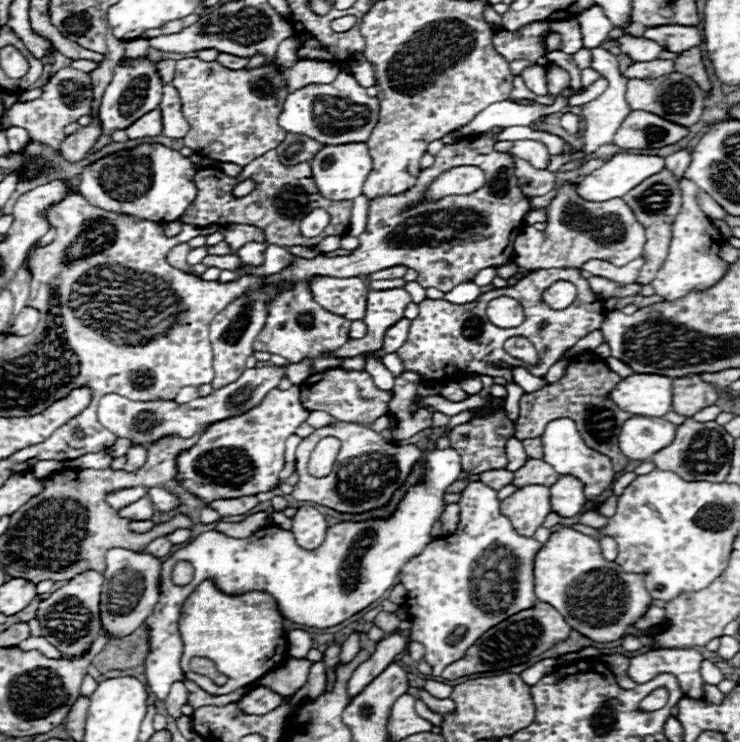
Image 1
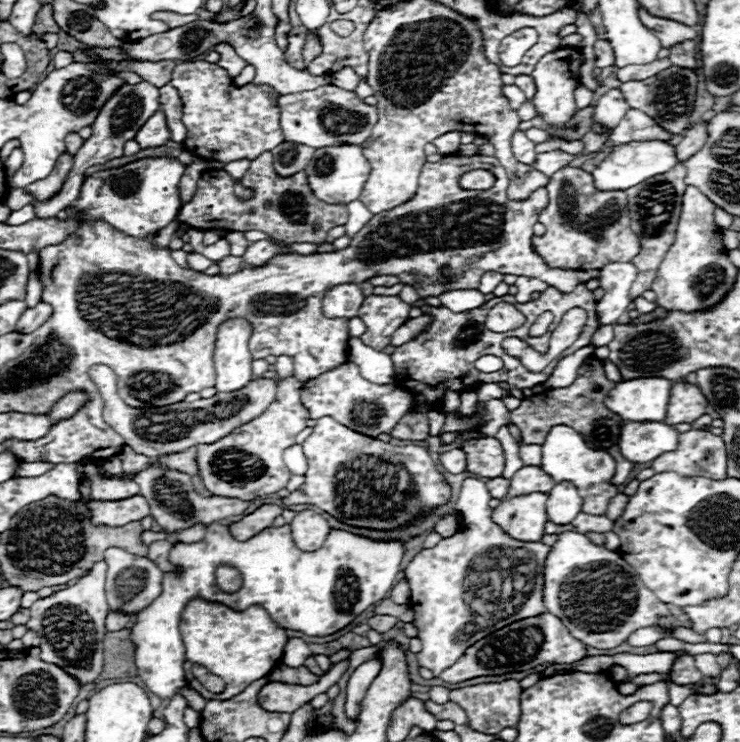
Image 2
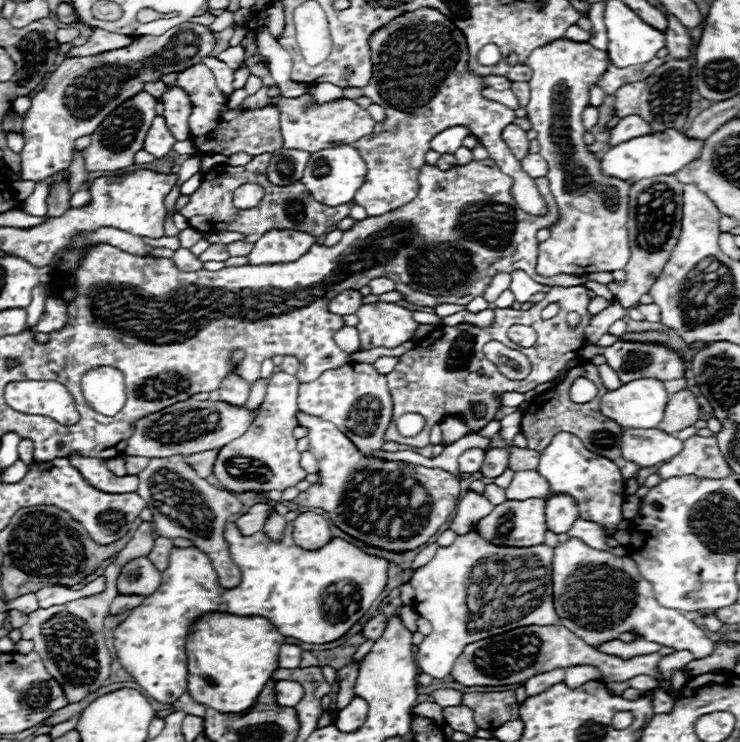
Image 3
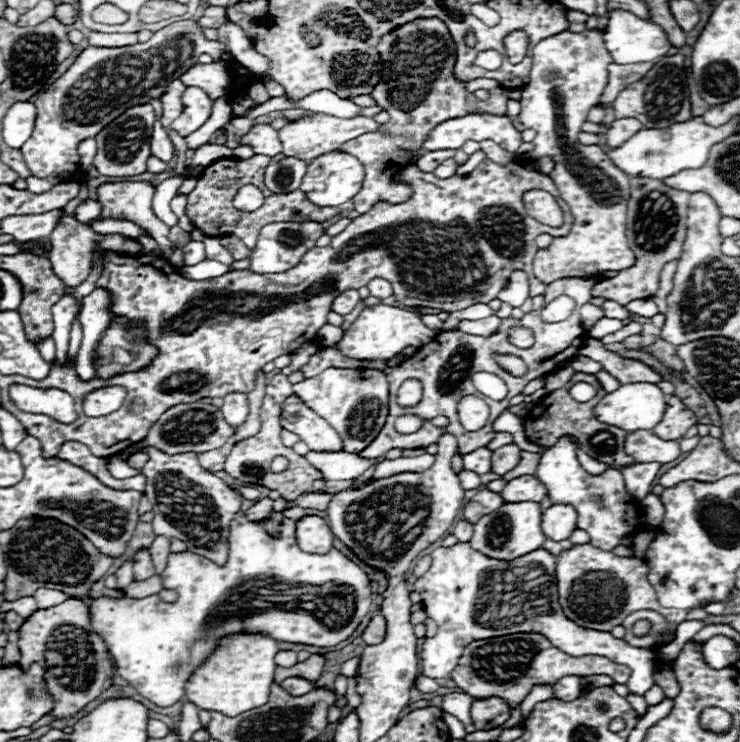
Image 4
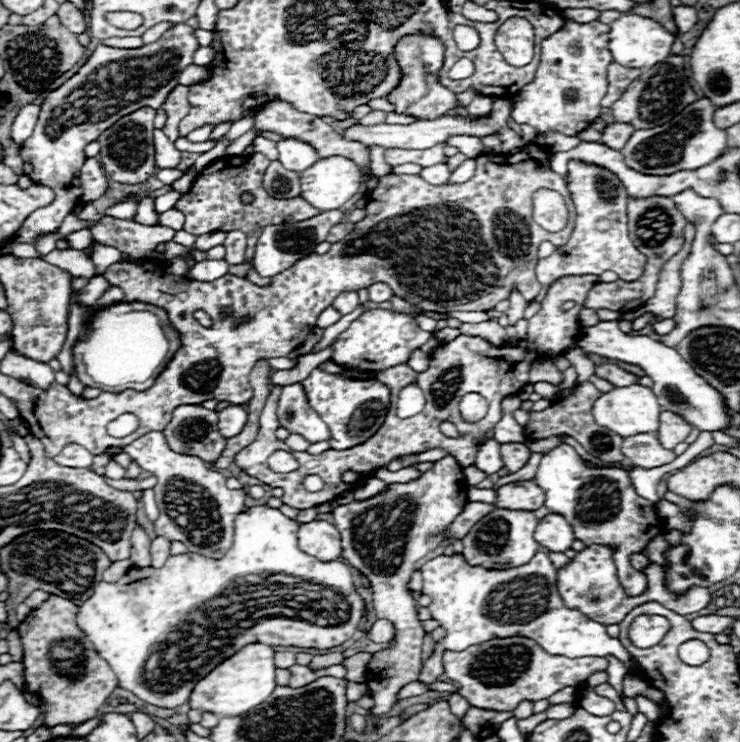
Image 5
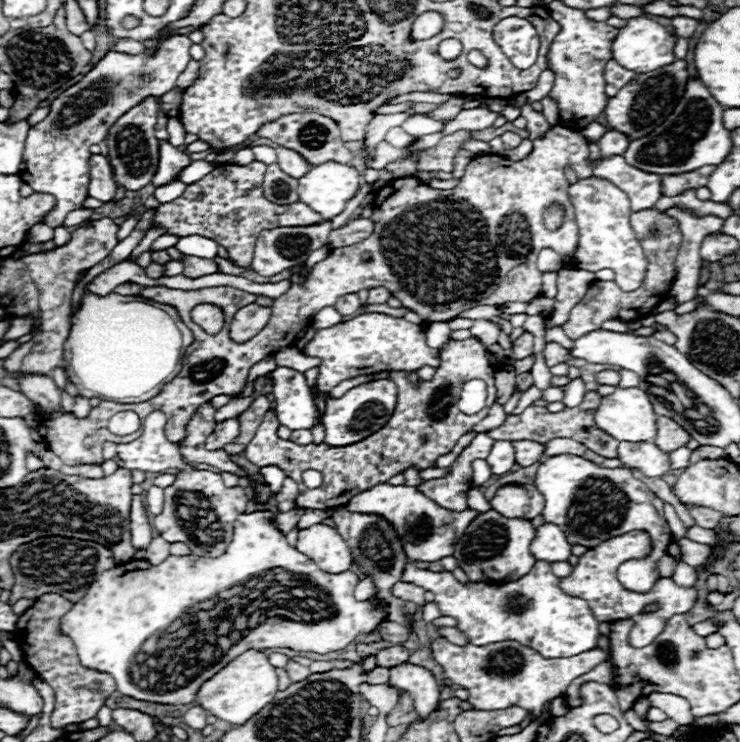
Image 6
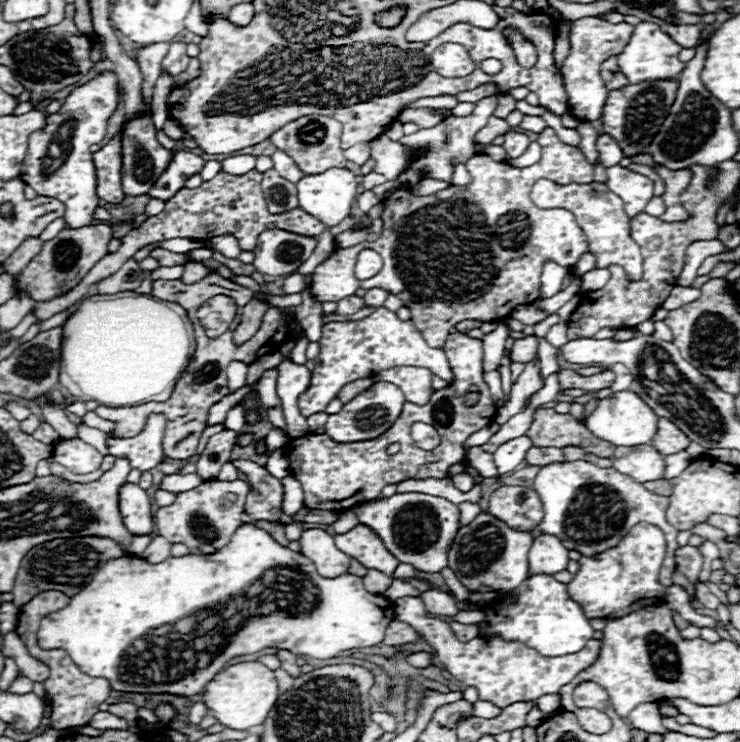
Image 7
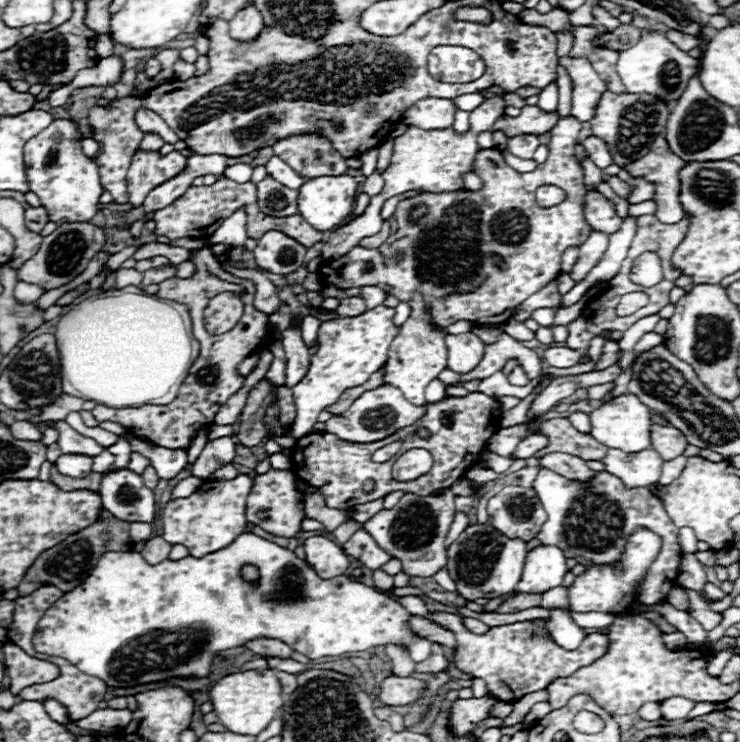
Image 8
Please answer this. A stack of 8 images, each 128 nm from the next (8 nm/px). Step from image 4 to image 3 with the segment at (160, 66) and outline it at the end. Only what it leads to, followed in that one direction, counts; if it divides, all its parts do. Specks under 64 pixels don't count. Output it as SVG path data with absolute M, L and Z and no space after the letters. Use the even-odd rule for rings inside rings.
M184 22L184 24L178 24L170 30L166 30L160 36L140 36L130 46L124 46L124 48L118 48L118 50L108 50L108 52L100 52L100 54L92 54L92 56L66 58L50 74L50 78L46 82L46 88L32 96L32 108L26 114L26 118L18 122L18 118L12 118L10 112L8 112L6 120L2 122L4 134L8 130L18 130L18 126L20 126L22 132L24 132L24 142L26 142L24 150L20 152L22 174L20 176L12 174L10 178L42 180L42 178L52 176L58 170L66 170L72 164L72 158L74 158L74 140L76 138L90 136L110 112L114 112L120 104L124 104L126 100L130 100L138 92L142 92L144 90L142 84L156 82L156 76L162 76L162 74L182 72L182 70L198 64L204 56L212 54L212 50L214 50L214 34L202 24Z

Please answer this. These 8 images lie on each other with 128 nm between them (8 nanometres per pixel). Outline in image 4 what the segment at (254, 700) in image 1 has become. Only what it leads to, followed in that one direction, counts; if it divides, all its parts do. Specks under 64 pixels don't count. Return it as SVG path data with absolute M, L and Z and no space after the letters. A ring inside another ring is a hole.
M300 676L286 678L280 686L282 686L284 690L288 690L290 694L294 694L294 696L302 696L302 694L306 694L308 690L312 690L312 682L308 682L306 678L300 678Z

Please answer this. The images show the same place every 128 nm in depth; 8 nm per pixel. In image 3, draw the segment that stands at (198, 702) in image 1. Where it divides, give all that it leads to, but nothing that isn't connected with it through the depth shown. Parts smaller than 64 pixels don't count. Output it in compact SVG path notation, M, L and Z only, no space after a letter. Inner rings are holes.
M184 692L184 694L174 702L174 706L176 706L176 708L180 708L180 710L184 710L184 712L188 712L188 714L200 716L200 718L204 718L204 716L206 716L206 706L198 704L198 702L188 694L188 692Z

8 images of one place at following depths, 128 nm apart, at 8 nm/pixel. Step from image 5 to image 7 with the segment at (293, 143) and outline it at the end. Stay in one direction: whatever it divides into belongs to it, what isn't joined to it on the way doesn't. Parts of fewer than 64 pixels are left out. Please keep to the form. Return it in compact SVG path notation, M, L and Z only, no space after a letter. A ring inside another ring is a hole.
M276 150L276 152L272 154L272 162L274 162L274 170L276 170L282 178L286 178L288 182L296 184L298 180L304 178L304 172L294 164L294 160L290 160L290 156L286 156L282 150Z

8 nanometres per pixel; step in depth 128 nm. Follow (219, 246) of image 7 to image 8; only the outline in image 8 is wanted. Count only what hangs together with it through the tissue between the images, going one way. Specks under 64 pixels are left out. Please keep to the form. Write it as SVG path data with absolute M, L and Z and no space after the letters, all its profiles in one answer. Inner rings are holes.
M240 208L234 216L230 216L212 236L210 236L210 242L212 244L218 244L218 242L226 242L230 244L232 248L234 246L244 246L246 242L246 212L244 208Z

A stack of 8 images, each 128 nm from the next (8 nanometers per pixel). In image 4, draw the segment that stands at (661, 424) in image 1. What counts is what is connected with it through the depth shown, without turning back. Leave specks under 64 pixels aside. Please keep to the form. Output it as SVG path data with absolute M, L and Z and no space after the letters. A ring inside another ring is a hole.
M630 432L626 436L624 450L628 456L634 458L634 462L640 462L640 464L644 462L668 464L682 454L678 442L660 440L652 432Z

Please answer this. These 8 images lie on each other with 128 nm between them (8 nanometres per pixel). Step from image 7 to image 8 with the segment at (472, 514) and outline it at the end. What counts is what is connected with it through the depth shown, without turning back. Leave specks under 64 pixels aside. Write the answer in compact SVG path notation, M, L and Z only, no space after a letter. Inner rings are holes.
M456 514L454 522L452 522L450 530L448 530L448 536L446 536L446 550L450 548L450 544L452 544L454 540L458 540L458 536L466 530L466 526L468 526L468 516L466 516L466 514Z

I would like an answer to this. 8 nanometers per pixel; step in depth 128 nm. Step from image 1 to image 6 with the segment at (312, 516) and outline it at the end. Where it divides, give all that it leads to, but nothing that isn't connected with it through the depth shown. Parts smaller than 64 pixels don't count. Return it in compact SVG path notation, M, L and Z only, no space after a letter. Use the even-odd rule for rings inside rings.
M316 524L298 532L296 548L310 556L320 570L328 574L340 574L350 570L352 556L346 542L338 536L336 528L326 524Z

